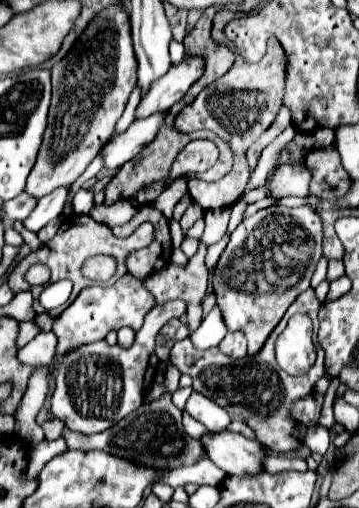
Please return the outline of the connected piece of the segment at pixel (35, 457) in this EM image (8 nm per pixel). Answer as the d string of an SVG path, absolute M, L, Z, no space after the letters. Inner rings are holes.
M60 437L56 441L42 441L38 445L34 445L30 449L30 469L27 471L28 480L35 479L38 473L42 471L42 467L56 455L62 455L66 453L68 447L66 447L66 441Z

